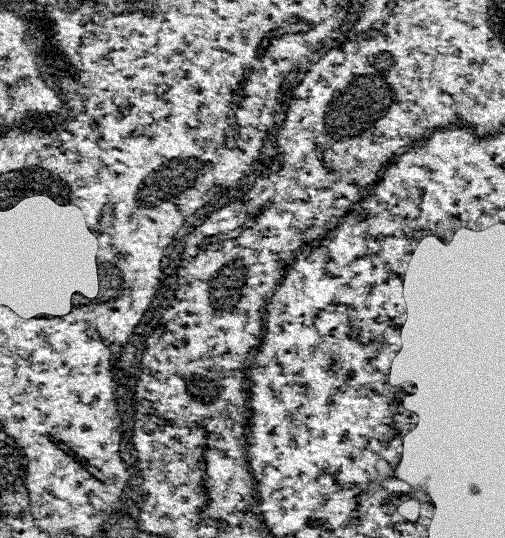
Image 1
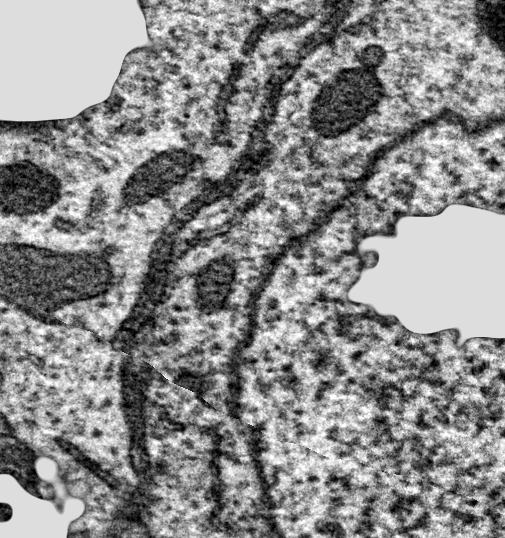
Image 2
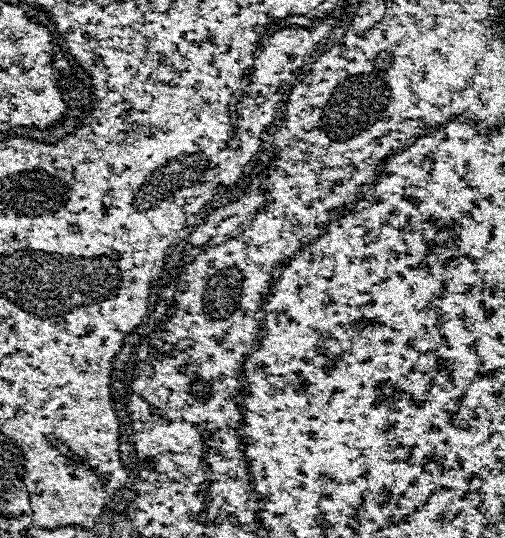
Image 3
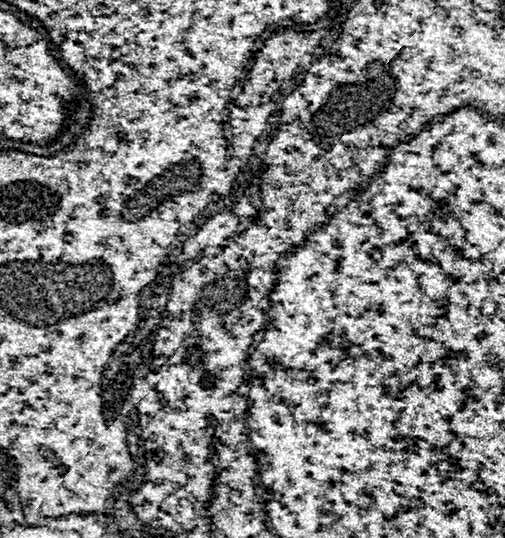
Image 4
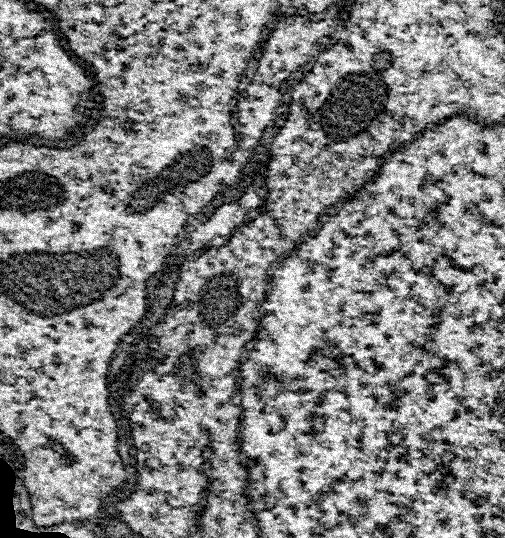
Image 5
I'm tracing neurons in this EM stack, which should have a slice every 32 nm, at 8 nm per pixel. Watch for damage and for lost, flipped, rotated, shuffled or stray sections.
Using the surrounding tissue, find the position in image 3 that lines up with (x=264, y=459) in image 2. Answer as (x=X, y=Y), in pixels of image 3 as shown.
(x=253, y=454)

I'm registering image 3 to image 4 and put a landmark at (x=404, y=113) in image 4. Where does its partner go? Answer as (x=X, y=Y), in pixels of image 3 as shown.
(x=396, y=123)

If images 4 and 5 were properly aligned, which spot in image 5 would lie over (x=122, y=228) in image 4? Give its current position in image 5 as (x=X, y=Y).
(x=130, y=218)

